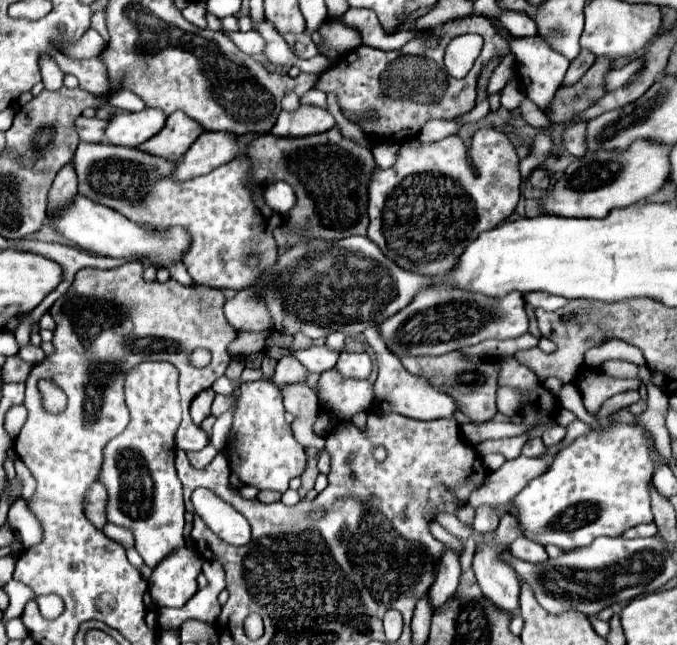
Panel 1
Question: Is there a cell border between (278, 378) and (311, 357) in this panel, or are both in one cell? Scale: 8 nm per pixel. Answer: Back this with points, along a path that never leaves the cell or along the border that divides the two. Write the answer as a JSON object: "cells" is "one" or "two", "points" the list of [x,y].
{"cells":"two","points":[[277,358],[281,358],[287,355],[293,356],[294,358],[296,358],[296,360],[299,360],[308,369],[308,372],[321,373]]}

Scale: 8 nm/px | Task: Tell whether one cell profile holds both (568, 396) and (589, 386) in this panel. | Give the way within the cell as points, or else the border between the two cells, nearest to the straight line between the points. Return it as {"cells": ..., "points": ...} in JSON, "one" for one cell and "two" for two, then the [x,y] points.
{"cells":"two","points":[[576,382],[578,390],[580,390],[580,394],[582,394],[582,400],[584,402],[586,410],[588,411],[588,414],[598,418]]}

